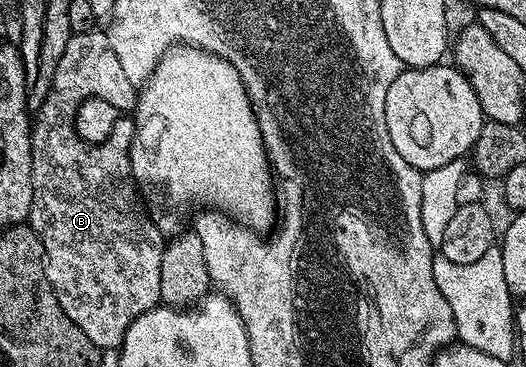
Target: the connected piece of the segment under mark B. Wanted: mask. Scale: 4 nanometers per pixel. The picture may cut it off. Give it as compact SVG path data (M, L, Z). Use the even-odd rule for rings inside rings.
M106 31L74 33L65 46L65 54L61 54L61 62L57 62L53 86L45 102L34 113L31 125L33 206L29 226L43 244L47 281L55 292L61 310L69 314L74 324L81 326L85 338L89 338L89 342L93 342L100 350L118 349L134 320L160 303L161 254L165 247L165 237L161 230L157 230L146 207L141 203L135 180L131 176L131 160L125 160L125 154L113 154L115 166L103 172L83 174L81 168L77 174L73 172L71 176L71 172L63 172L63 168L47 168L47 116L51 108L55 124L69 120L69 106L77 104L85 94L99 94L113 102L125 102L123 98L115 96L121 96L121 90L129 85L129 78L125 78L125 69L121 62L117 62L117 54L113 54L113 46Z

